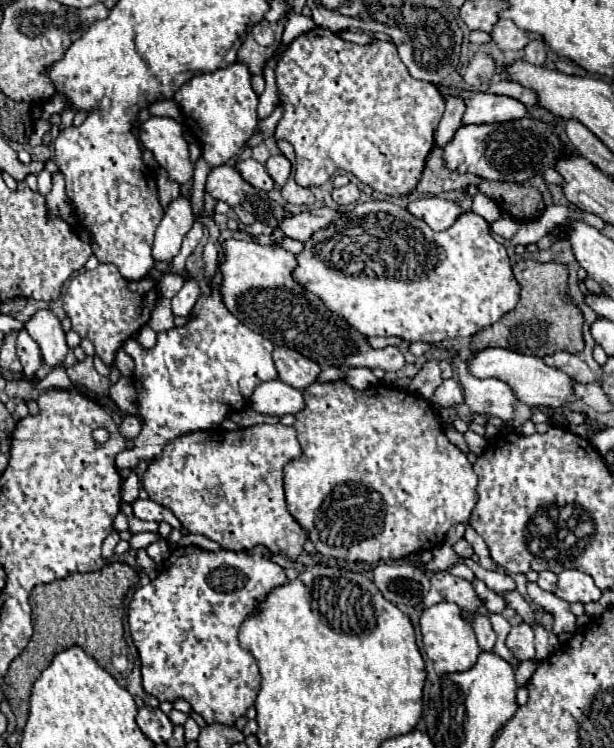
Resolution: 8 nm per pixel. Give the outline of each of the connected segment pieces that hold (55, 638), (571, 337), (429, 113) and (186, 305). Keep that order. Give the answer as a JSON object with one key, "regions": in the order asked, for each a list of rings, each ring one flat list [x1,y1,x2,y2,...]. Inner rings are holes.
{"regions":[[[112,562,98,572,90,572,88,578,86,574,72,574,68,578,50,584,38,584,32,590,30,604,32,604,34,636,24,648,24,652,10,664,10,670,2,686,6,700,10,702,16,714,18,730,22,730,28,720,34,682,38,680,42,670,50,666,58,650,62,652,70,646,84,648,88,656,92,656,102,668,106,668,110,674,116,676,118,682,124,684,124,676,112,668,110,660,114,656,128,652,128,644,124,640,122,616,124,616,124,596,134,584,138,584,138,572,124,562]],[[520,260,516,266,514,266,514,278,518,280,520,284,520,302,518,306,508,312,500,322,496,322,492,326,494,330,494,338,490,342,492,348,508,348,508,350,514,350,514,352,520,352,520,354,530,354,530,356,548,356,548,354,554,354,558,350,566,350,570,354,578,354,582,352,584,348,584,340,582,340,582,312,572,306,566,296,562,294,566,290,566,268,560,266,560,264,540,264,540,262,532,262,532,260]],[[316,26,314,30,298,36,288,46,288,50,284,52,284,56,280,58,280,62,276,66,276,84,278,84,280,104,284,106,284,116,276,126,276,140,288,140,294,146,294,150,296,150,296,182,300,186,322,186,336,170,352,172,360,182,368,184,372,190,394,194,394,196,404,196,416,186,416,182,418,182,418,178,424,170,426,156,434,146,434,132,436,132,436,126,438,126,438,122,444,114,444,98,442,98,442,94,438,92,438,88,434,84,430,84,426,80,414,80,408,74,408,68,402,64,402,60,398,56,398,50,394,48,394,42,374,40,374,44,360,46,360,44,346,42,338,34]],[[196,278,186,280,182,290,172,298,172,312,174,312,174,316,190,316,198,296,200,296,198,280]]]}

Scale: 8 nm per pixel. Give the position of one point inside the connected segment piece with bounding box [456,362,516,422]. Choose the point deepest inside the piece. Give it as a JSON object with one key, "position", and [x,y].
{"position":[492,397]}

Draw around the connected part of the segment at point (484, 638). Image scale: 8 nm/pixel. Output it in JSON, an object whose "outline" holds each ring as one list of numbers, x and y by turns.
{"outline":[[474,612,472,618,470,618,470,622,472,622,472,628,474,628,474,632,476,632,476,638,478,638,480,648,490,652,490,650,494,648,494,642,496,642,496,632,494,632,494,628,492,628,492,624,490,624,488,614,484,614,484,612]]}

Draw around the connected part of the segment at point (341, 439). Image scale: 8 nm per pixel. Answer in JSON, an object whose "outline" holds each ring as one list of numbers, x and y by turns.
{"outline":[[344,380,336,382,314,382,308,388,304,388,304,400,306,406,302,412,296,414,294,430,298,432,298,442,302,446,302,456,296,460,290,460,284,466,284,490,286,490,286,502,288,510,298,520,310,534,310,540,314,542,316,550,322,556,332,556,332,558,342,558,342,560,362,560,362,562,388,562,388,560,400,560,408,556,410,552,422,552,422,550,432,550,436,544,440,544,452,524,458,522,468,522,470,512,474,510,474,504,478,500,476,494,476,484,478,476,474,476,472,464,468,462,466,454,460,452,454,444,448,442,448,438,442,432,442,426,438,426,436,416,430,412,430,402,416,398,408,392,396,390,396,388,386,388,386,386,372,386,368,390,354,390,348,386]]}

